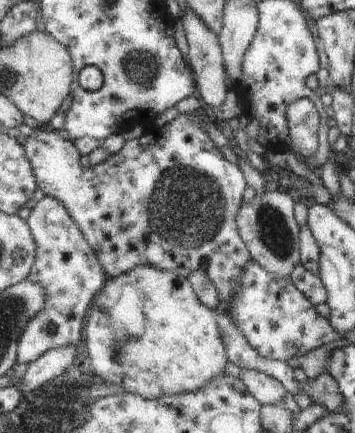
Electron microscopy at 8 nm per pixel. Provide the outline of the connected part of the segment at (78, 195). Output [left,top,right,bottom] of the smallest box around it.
[24,110,304,398]

